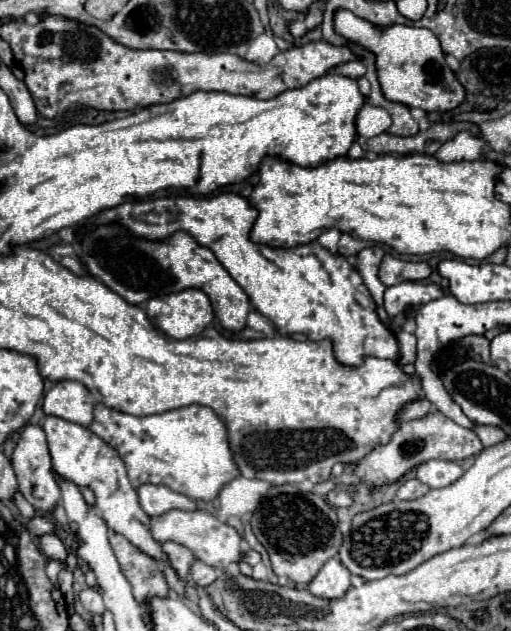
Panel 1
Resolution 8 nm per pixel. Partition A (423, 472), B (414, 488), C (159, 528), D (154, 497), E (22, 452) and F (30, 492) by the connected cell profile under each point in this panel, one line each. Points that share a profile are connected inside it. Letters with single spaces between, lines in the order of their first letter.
A
B
C
D
E F

